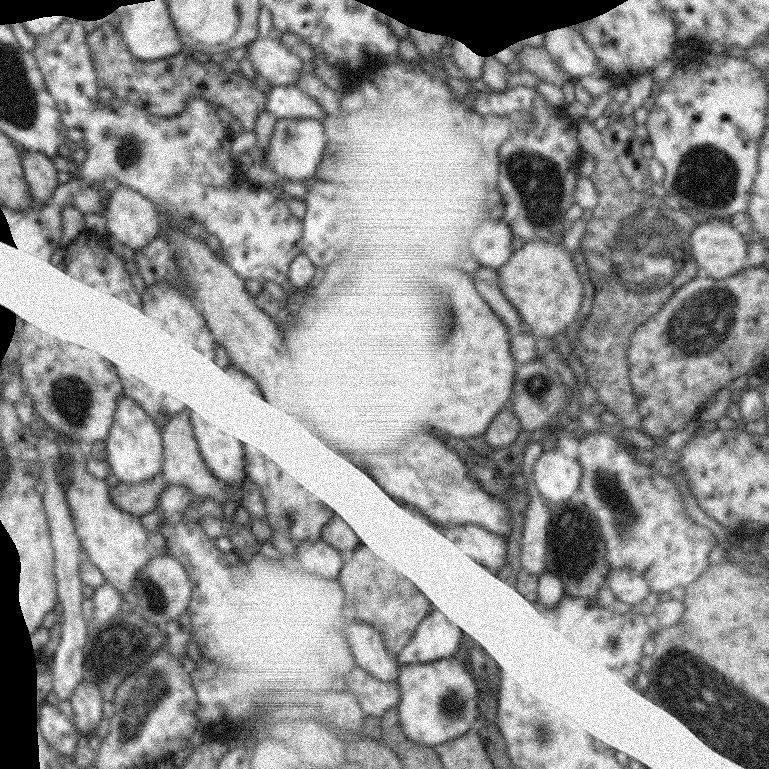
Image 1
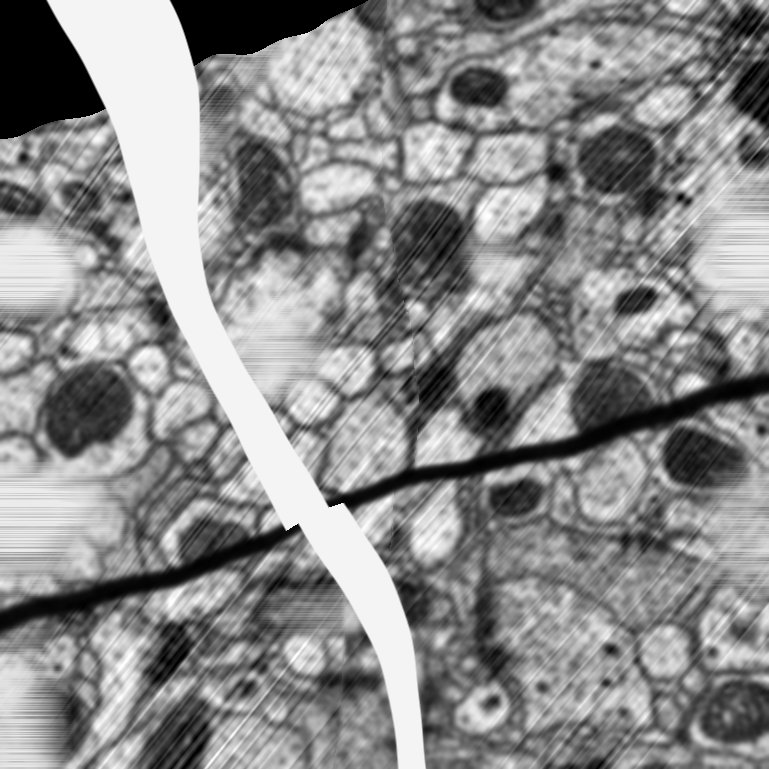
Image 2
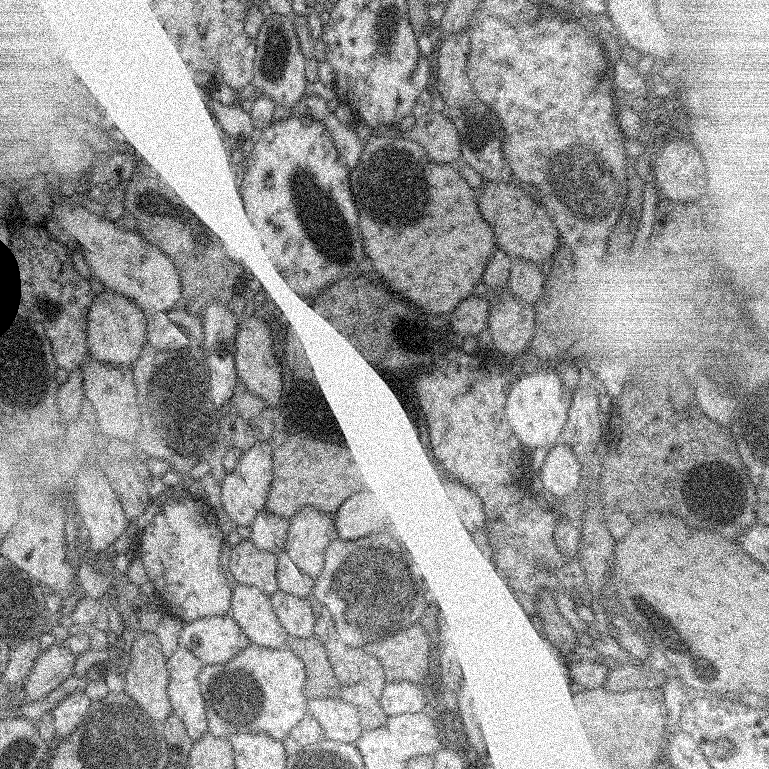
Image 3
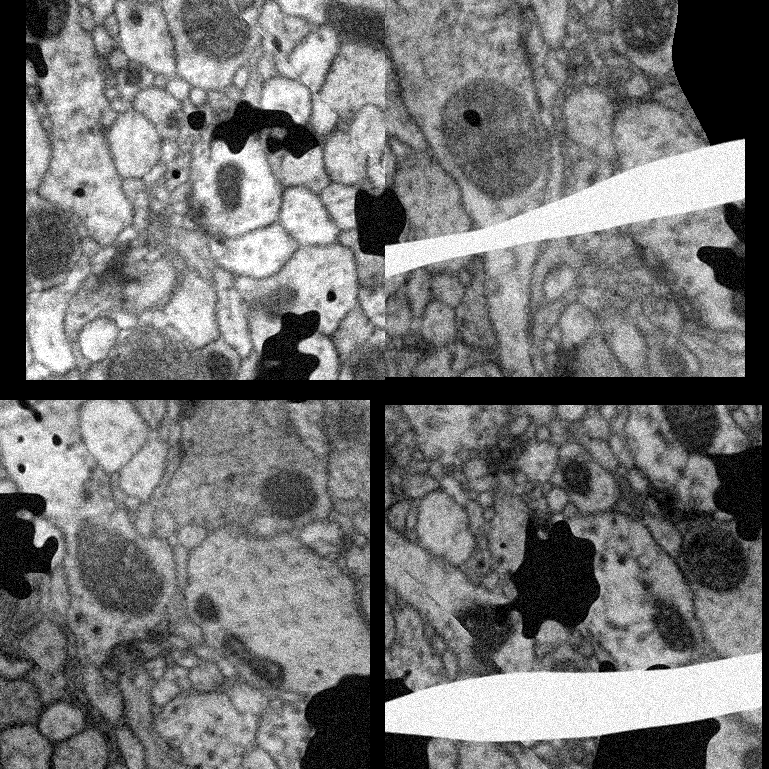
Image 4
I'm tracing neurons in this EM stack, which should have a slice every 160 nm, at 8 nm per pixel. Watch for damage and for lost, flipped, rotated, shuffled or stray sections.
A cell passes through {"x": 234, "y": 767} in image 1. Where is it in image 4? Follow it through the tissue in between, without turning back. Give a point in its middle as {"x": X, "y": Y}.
{"x": 233, "y": 323}

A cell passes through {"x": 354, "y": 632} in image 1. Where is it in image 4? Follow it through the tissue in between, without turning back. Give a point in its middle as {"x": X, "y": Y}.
{"x": 371, "y": 131}

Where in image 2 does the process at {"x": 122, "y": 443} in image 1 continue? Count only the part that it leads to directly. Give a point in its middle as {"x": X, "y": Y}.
{"x": 431, "y": 151}

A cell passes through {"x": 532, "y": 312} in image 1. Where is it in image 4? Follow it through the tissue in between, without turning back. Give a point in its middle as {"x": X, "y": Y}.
{"x": 438, "y": 222}

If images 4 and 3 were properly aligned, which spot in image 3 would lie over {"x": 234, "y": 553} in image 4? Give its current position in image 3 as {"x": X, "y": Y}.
{"x": 666, "y": 552}

